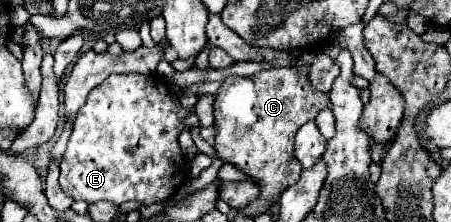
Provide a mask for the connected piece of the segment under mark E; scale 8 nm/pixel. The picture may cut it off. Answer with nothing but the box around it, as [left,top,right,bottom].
[60,72,190,204]

